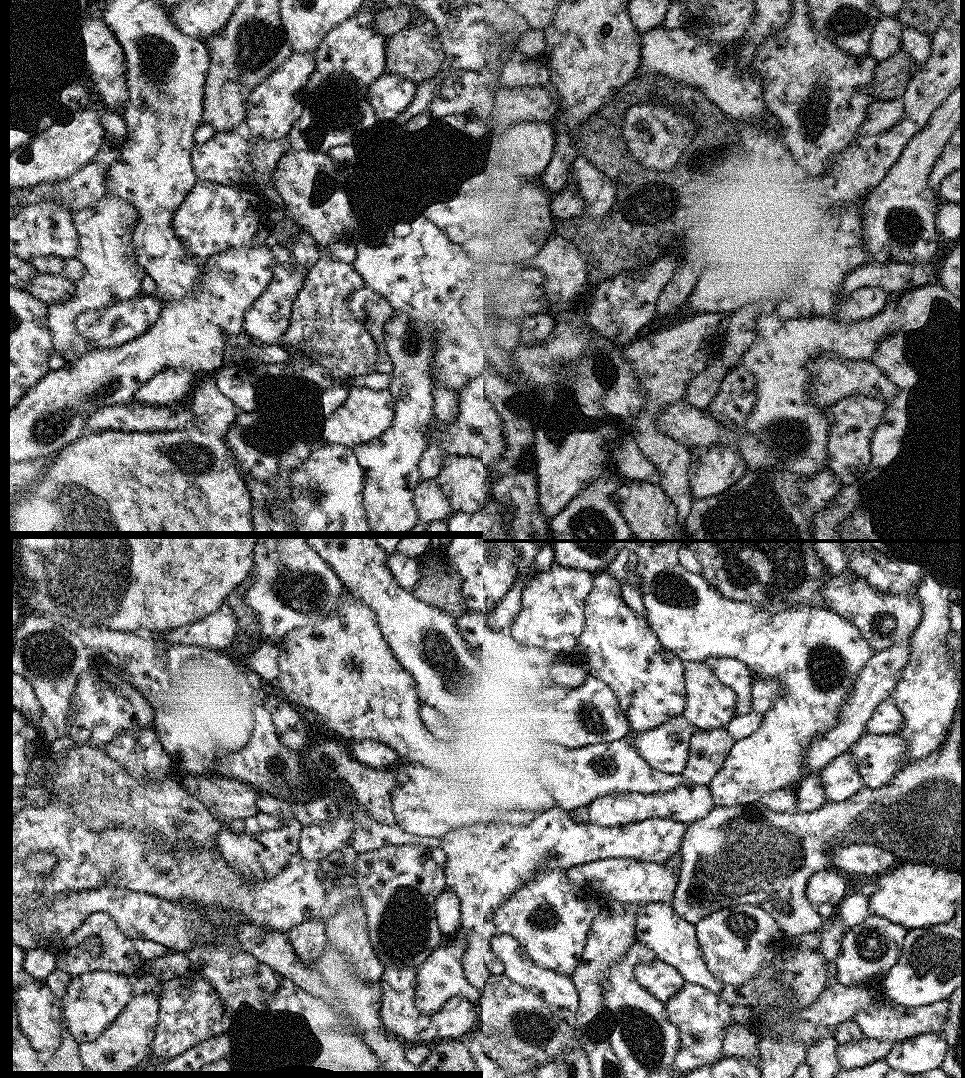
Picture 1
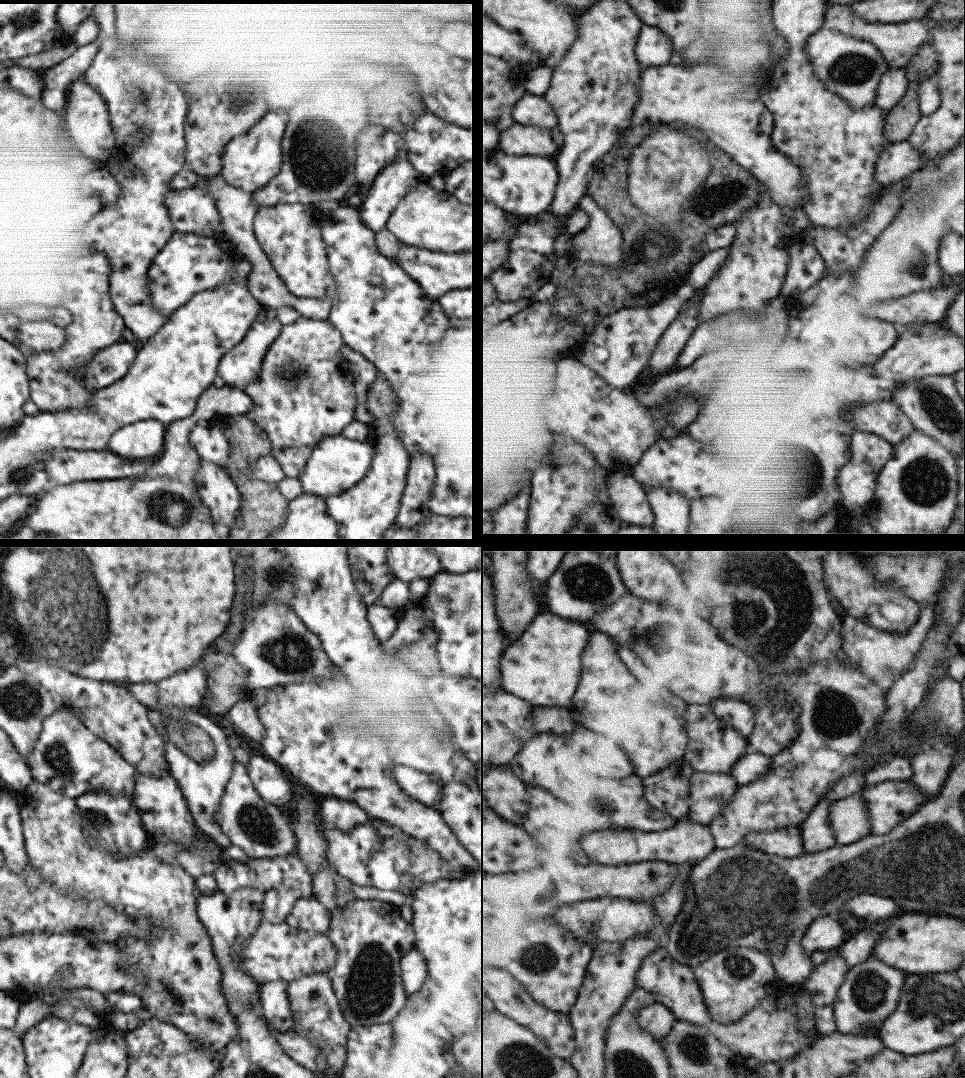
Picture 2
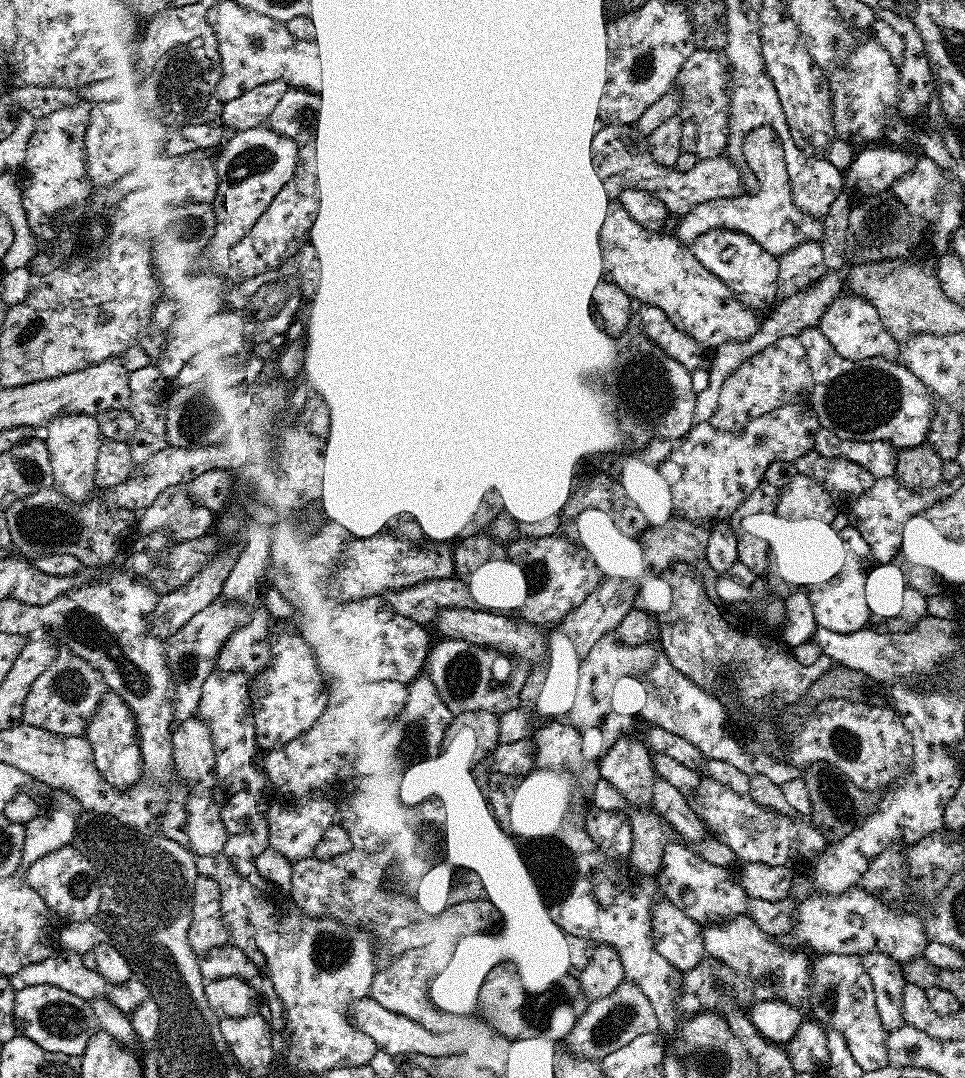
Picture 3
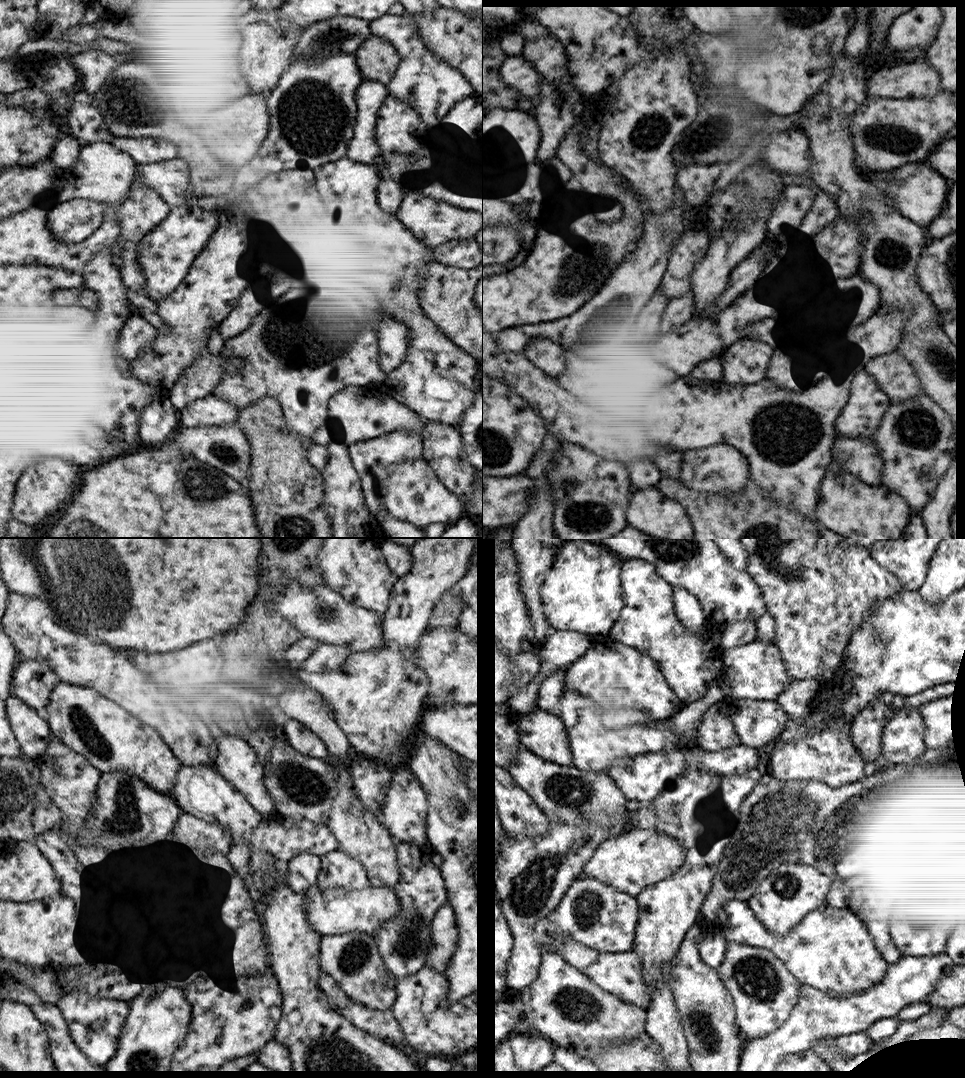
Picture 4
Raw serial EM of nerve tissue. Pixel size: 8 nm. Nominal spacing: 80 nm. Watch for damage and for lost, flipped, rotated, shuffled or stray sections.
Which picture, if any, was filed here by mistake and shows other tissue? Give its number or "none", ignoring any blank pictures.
none

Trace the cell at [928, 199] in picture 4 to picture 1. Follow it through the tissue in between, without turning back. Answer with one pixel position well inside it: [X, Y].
[953, 220]

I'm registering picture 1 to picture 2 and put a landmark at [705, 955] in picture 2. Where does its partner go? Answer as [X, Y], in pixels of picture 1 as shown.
[705, 913]

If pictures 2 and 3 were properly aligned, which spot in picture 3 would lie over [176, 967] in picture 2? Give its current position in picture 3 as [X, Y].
[56, 338]

